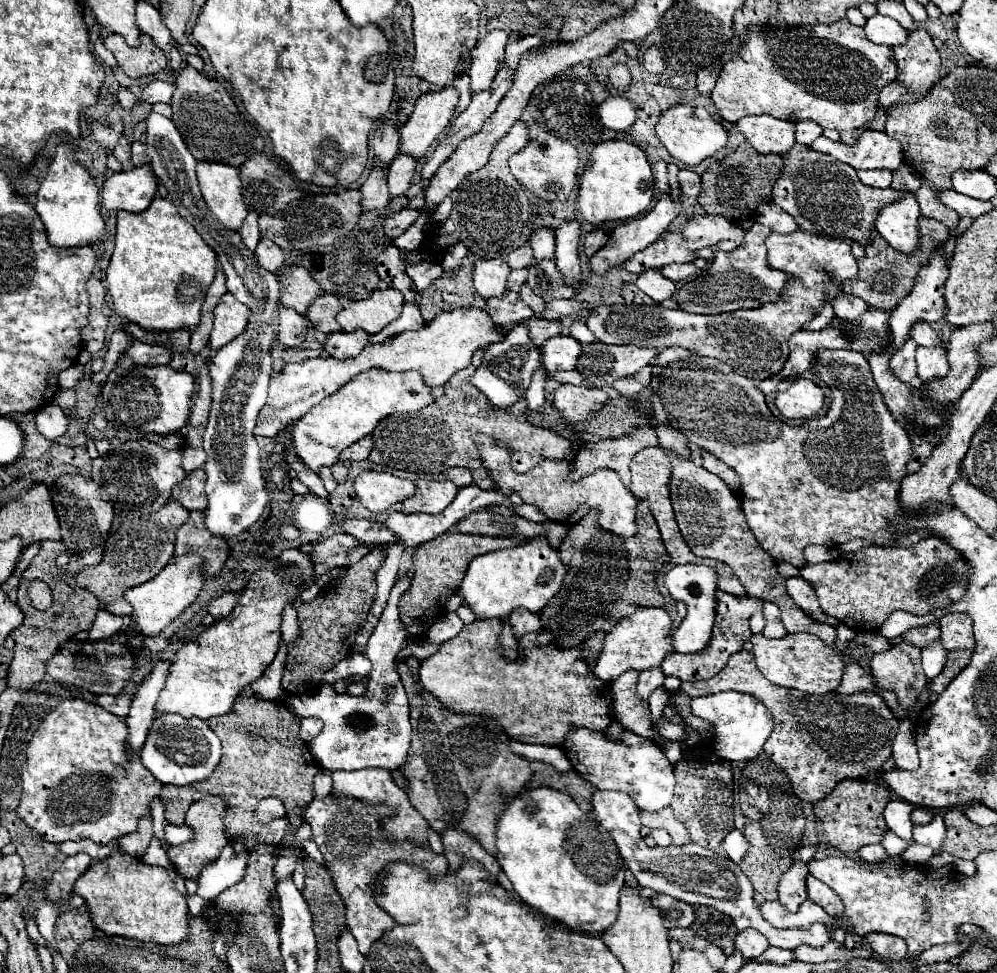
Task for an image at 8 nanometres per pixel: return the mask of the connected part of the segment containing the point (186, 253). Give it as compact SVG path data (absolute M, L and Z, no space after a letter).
M155 197L143 213L117 211L115 251L107 267L107 287L117 313L147 331L197 327L205 293L215 279L217 255L165 197Z

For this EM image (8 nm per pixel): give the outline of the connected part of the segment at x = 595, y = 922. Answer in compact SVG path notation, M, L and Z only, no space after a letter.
M535 787L521 791L511 799L497 819L495 831L497 861L509 877L515 893L543 915L565 923L569 929L581 929L583 933L601 933L611 927L619 911L619 891L625 879L625 863L617 851L615 841L595 821L595 813L585 813L563 791L551 787Z

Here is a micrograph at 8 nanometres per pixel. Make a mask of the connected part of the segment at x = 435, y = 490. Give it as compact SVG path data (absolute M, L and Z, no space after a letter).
M415 481L415 493L403 501L403 513L437 514L443 511L457 495L457 485L451 481Z

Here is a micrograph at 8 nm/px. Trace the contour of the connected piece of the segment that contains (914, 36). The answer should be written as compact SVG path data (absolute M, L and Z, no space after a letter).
M911 29L907 43L893 49L897 61L897 79L917 99L925 97L939 81L941 57L925 29Z

